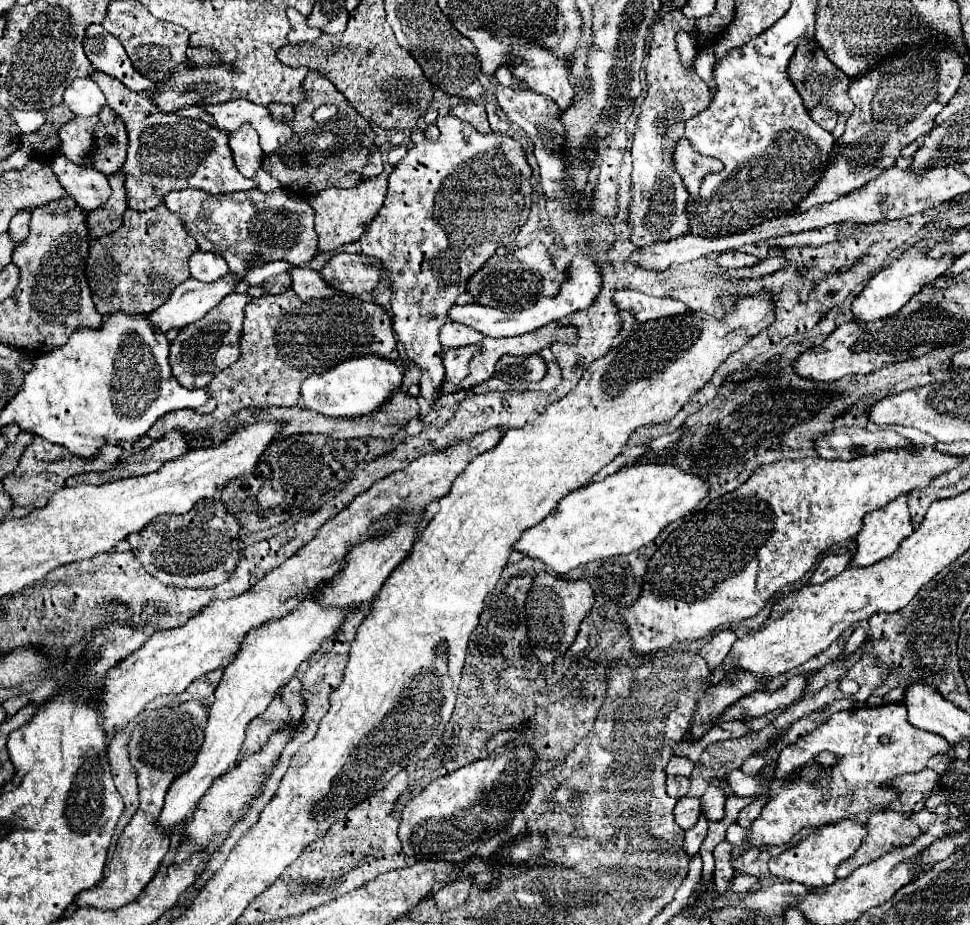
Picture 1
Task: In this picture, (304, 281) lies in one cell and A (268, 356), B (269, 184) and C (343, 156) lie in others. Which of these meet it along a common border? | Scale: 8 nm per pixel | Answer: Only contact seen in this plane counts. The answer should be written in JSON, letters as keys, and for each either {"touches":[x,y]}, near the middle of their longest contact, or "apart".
{"A":{"touches":[314,298]},"B":"apart","C":"apart"}

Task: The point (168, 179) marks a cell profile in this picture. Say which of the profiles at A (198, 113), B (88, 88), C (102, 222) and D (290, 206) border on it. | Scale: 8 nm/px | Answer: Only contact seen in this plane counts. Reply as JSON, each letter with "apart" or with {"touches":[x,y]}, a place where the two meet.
{"A":{"touches":[196,119]},"B":{"touches":[99,88]},"C":{"touches":[124,187]},"D":{"touches":[207,191]}}

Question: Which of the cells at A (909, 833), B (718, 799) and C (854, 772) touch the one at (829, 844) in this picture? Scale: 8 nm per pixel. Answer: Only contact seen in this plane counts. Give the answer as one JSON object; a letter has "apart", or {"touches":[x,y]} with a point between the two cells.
{"A":{"touches":[852,854]},"B":"apart","C":{"touches":[829,824]}}

